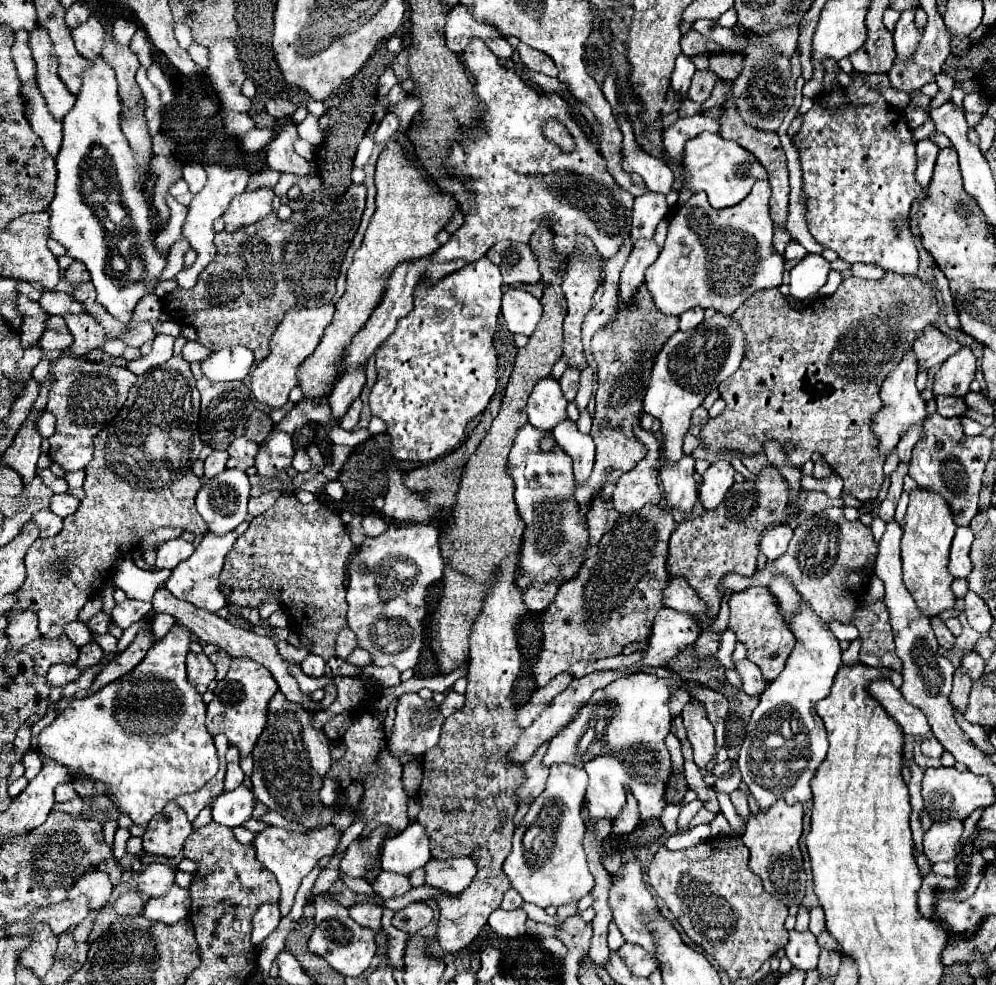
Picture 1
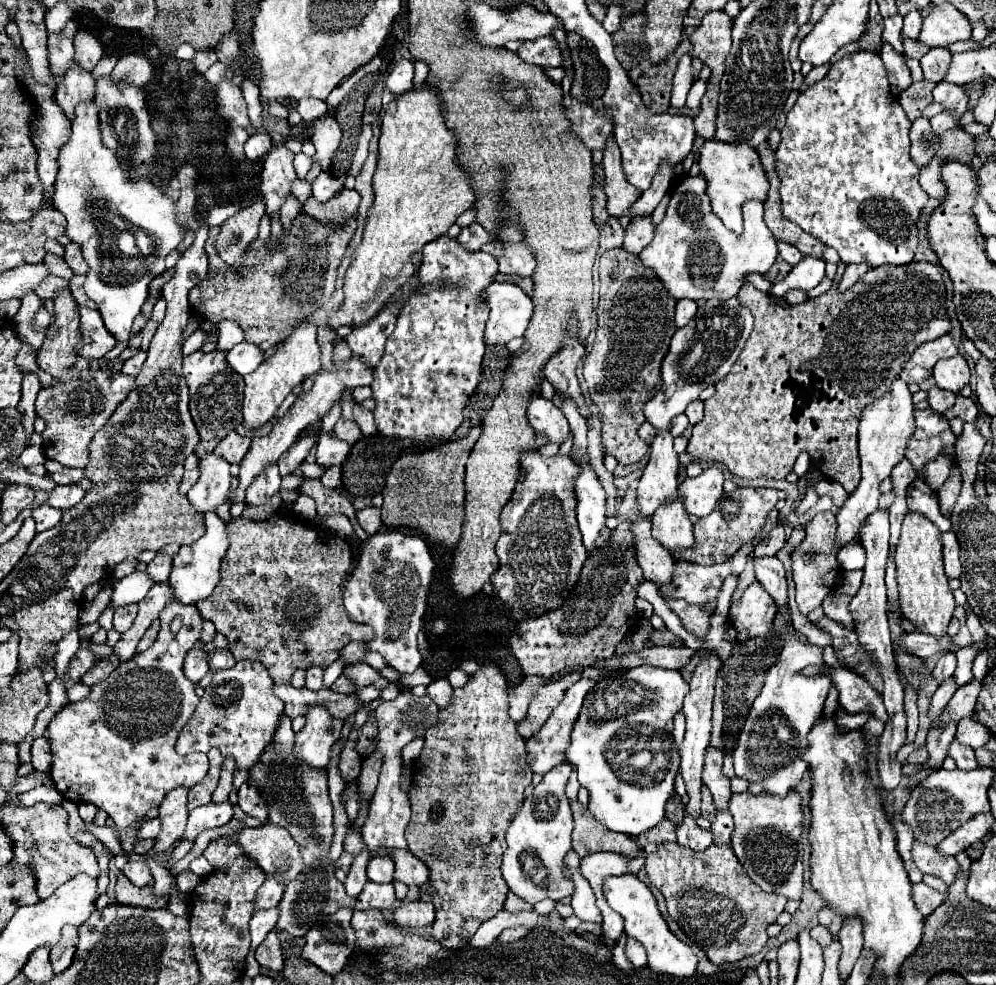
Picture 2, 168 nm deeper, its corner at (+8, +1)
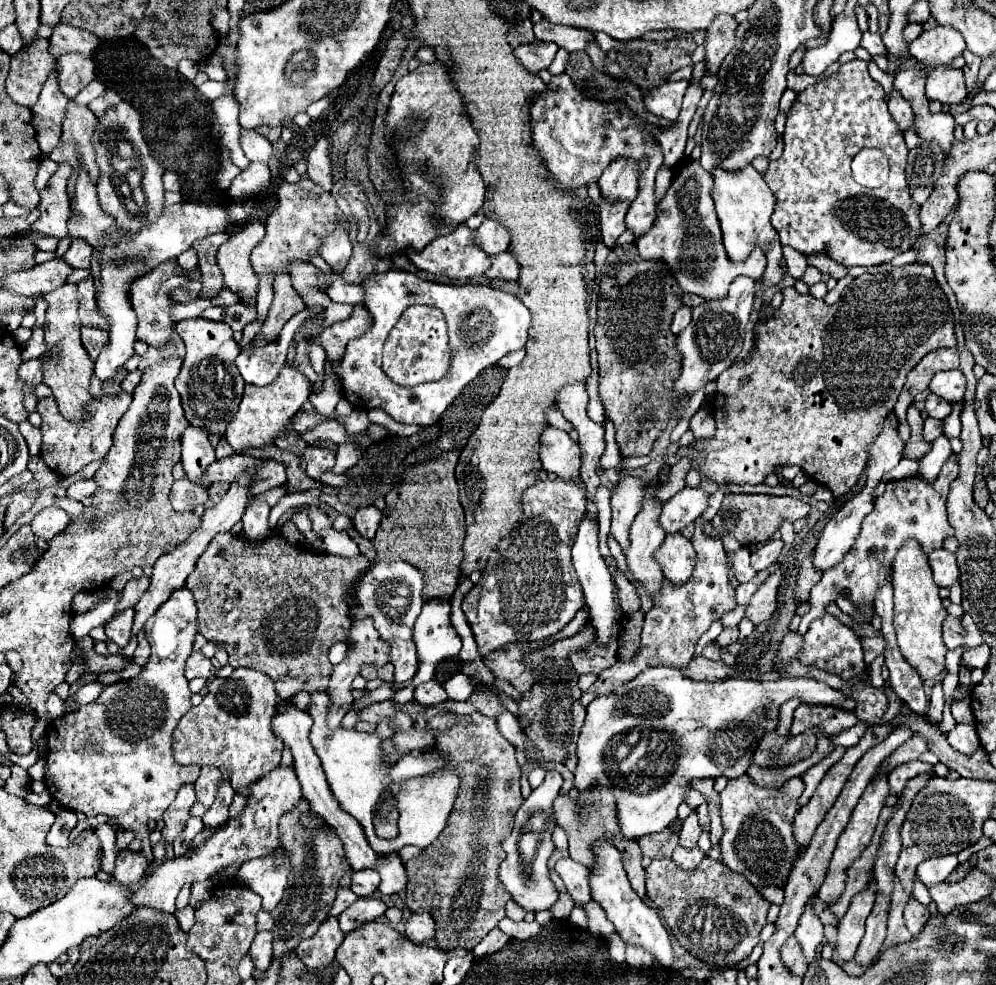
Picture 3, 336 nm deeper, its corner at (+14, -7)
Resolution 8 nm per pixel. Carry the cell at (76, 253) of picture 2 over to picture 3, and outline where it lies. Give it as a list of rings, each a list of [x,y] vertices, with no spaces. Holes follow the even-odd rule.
[[[72,240],[68,252],[62,256],[64,262],[68,262],[72,268],[90,268],[92,248],[84,244],[84,240]]]

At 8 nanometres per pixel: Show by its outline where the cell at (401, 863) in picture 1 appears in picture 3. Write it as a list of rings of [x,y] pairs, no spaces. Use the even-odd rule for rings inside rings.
[[[360,870],[360,872],[354,872],[352,876],[352,890],[358,896],[372,896],[378,884],[380,884],[380,876],[376,876],[376,872]]]

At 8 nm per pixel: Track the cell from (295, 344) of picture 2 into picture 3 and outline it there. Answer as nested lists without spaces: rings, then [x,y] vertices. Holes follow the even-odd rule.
[[[284,364],[278,378],[268,386],[246,384],[240,408],[238,408],[232,424],[228,424],[224,438],[238,454],[244,452],[246,448],[262,448],[264,444],[272,442],[278,434],[282,434],[286,430],[286,426],[290,424],[290,418],[302,408],[302,404],[308,400],[310,392],[312,392],[312,382],[308,380],[308,376],[302,374],[298,370],[298,366],[290,366],[290,364]]]

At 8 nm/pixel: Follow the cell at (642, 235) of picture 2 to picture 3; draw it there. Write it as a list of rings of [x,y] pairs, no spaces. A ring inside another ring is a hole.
[[[558,74],[548,84],[548,92],[536,98],[532,110],[532,128],[534,128],[534,146],[540,150],[548,170],[556,178],[558,186],[572,190],[584,186],[592,180],[598,180],[604,168],[618,156],[628,156],[640,160],[648,156],[648,168],[640,176],[640,192],[630,204],[626,214],[626,228],[636,236],[644,236],[656,220],[656,202],[654,202],[654,176],[660,168],[662,152],[660,144],[648,132],[640,130],[630,116],[630,110],[620,104],[602,104],[596,100],[584,98],[568,74]]]

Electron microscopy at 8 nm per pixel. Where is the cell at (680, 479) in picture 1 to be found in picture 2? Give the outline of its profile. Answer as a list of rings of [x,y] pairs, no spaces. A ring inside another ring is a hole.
[[[680,498],[656,510],[656,514],[652,516],[652,536],[672,554],[694,546],[692,522]]]

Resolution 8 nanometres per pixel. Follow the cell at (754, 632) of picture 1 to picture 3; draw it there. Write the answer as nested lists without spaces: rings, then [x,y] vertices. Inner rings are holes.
[[[776,570],[772,576],[766,578],[766,582],[750,598],[750,604],[746,608],[746,618],[754,626],[758,626],[760,622],[768,620],[774,614],[774,610],[776,610],[776,592],[778,592],[780,580],[782,580],[782,572]]]

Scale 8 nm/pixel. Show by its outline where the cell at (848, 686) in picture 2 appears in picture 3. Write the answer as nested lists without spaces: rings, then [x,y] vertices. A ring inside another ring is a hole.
[[[656,666],[656,668],[646,668],[640,672],[634,680],[636,686],[642,686],[642,690],[628,692],[624,696],[618,694],[606,694],[598,696],[592,700],[586,708],[586,720],[578,736],[578,766],[576,766],[576,780],[574,788],[582,794],[592,790],[594,786],[608,788],[618,806],[618,826],[620,832],[624,834],[626,840],[636,840],[644,834],[654,834],[664,830],[668,824],[672,824],[678,816],[678,806],[682,804],[682,794],[684,788],[690,788],[692,778],[718,778],[724,776],[728,780],[740,778],[748,766],[750,766],[750,754],[758,746],[758,738],[766,732],[772,730],[778,724],[778,710],[780,704],[784,704],[790,698],[800,698],[806,704],[816,704],[816,706],[834,706],[852,712],[854,710],[854,700],[844,696],[840,690],[830,688],[824,682],[818,682],[810,676],[800,676],[800,678],[782,678],[776,682],[758,682],[758,680],[722,680],[720,684],[712,682],[694,682],[686,676],[682,676],[680,670],[668,668],[668,666]],[[644,738],[644,750],[640,748],[640,770],[638,778],[640,780],[630,780],[622,774],[622,762],[632,754],[636,746],[642,746]]]

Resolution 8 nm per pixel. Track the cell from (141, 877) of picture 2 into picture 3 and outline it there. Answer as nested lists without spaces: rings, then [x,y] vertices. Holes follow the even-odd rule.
[[[122,850],[122,852],[118,852],[116,870],[112,876],[122,886],[136,886],[144,878],[146,868],[148,868],[148,862],[140,852],[134,854],[130,850]]]

